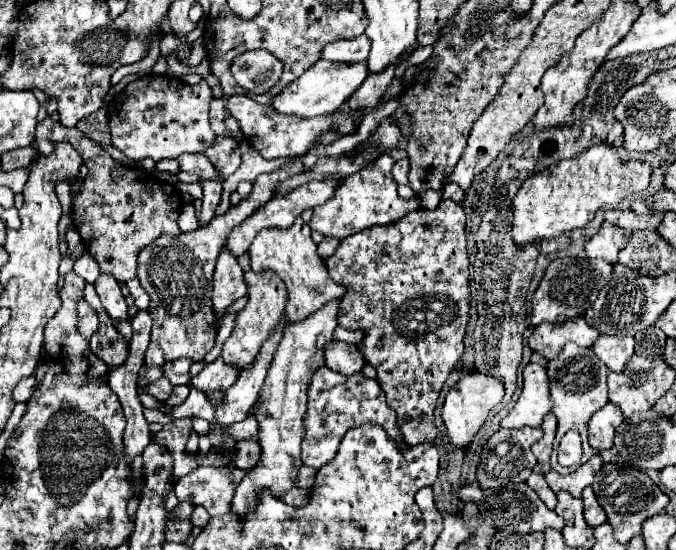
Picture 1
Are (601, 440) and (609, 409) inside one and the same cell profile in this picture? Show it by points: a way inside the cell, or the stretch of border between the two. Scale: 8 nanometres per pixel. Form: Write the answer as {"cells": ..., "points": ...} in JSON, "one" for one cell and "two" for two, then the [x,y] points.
{"cells":"one","points":[[605,425]]}

